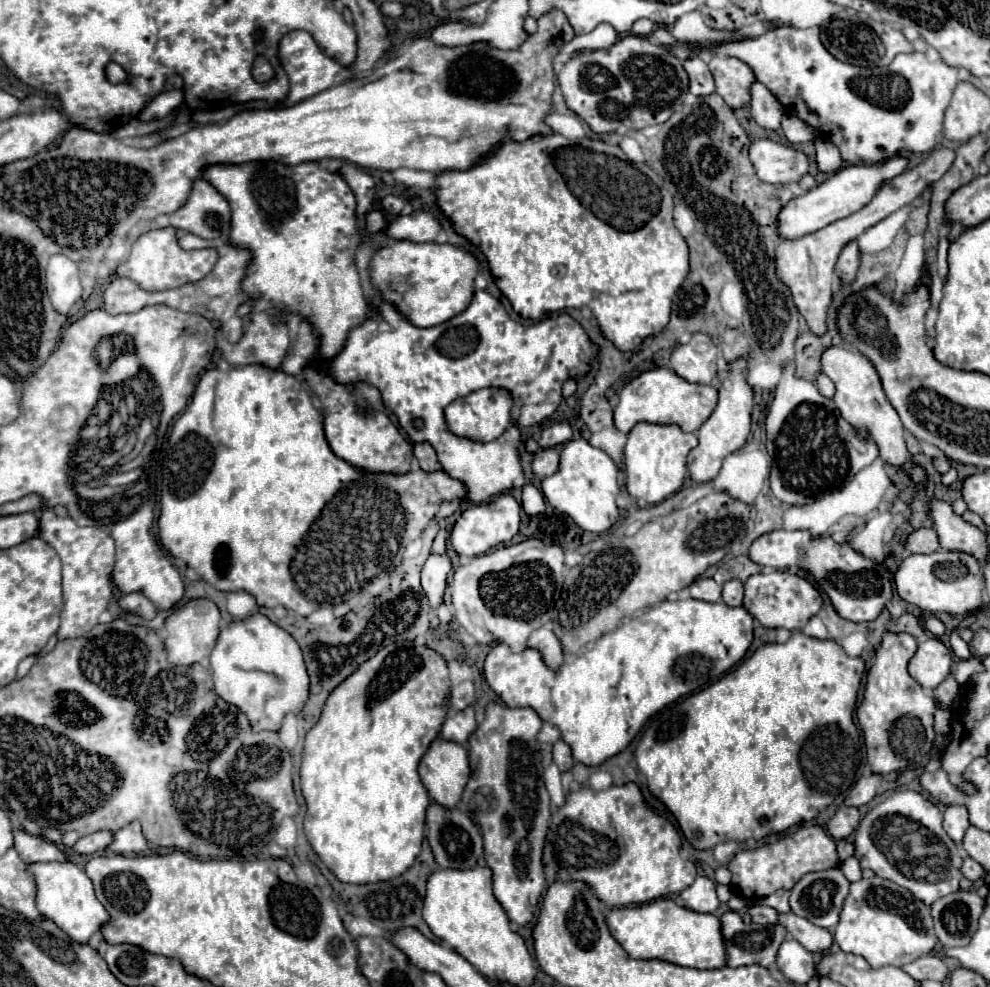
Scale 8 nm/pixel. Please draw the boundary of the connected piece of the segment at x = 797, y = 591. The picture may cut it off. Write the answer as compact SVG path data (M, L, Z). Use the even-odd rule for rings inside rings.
M775 570L771 574L755 574L745 582L745 602L747 612L761 622L765 628L787 628L787 630L803 630L809 618L817 616L823 606L821 592L805 578Z

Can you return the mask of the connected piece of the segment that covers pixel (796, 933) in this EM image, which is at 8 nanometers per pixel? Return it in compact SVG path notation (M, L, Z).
M781 914L779 920L787 926L789 934L801 944L805 946L809 952L817 952L817 954L825 954L831 950L833 946L833 934L827 928L815 926L811 924L807 918L795 916L795 914Z

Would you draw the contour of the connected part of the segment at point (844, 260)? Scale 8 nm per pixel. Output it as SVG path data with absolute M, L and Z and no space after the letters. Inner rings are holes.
M851 240L849 244L845 244L845 248L841 250L839 260L837 260L841 282L853 282L855 272L857 272L857 266L859 266L859 258L861 258L861 254L859 254L857 242Z

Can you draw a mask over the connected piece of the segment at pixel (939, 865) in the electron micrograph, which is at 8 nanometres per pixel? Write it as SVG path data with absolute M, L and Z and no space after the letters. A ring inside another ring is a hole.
M897 790L861 820L855 834L855 858L861 868L869 868L877 876L907 888L915 898L931 906L935 900L957 892L963 878L959 870L961 856L955 842L941 828L941 820L941 810L923 794Z

